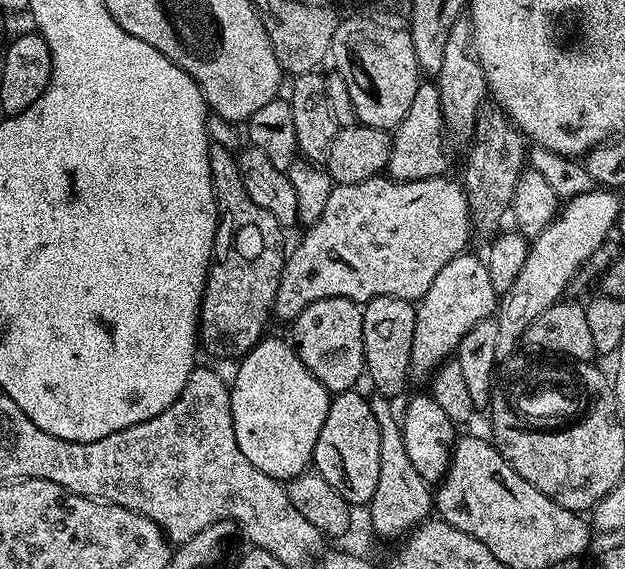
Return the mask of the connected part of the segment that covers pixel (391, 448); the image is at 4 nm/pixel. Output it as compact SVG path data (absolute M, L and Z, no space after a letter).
M374 396L369 399L369 404L380 428L380 480L376 480L376 492L372 492L372 500L368 503L370 526L386 538L401 539L431 517L432 486L424 480L424 476L420 476L420 472L416 472L412 460L408 460L402 427L390 407L393 406L391 399Z

